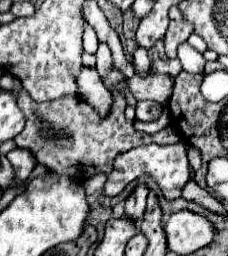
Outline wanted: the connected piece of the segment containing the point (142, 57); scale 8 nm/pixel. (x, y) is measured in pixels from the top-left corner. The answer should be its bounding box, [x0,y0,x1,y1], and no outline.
[133,46,151,74]

